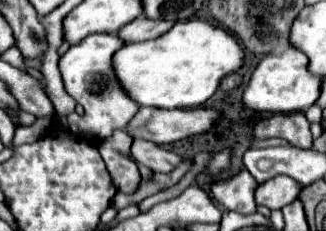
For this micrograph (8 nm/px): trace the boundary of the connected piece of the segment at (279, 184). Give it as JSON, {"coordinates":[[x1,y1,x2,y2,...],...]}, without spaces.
{"coordinates":[[278,175,262,185,258,185,256,189,256,203,264,205,268,209,282,209,288,203,292,203,294,199,298,199,300,191,304,189,302,183,290,179,288,175]]}

